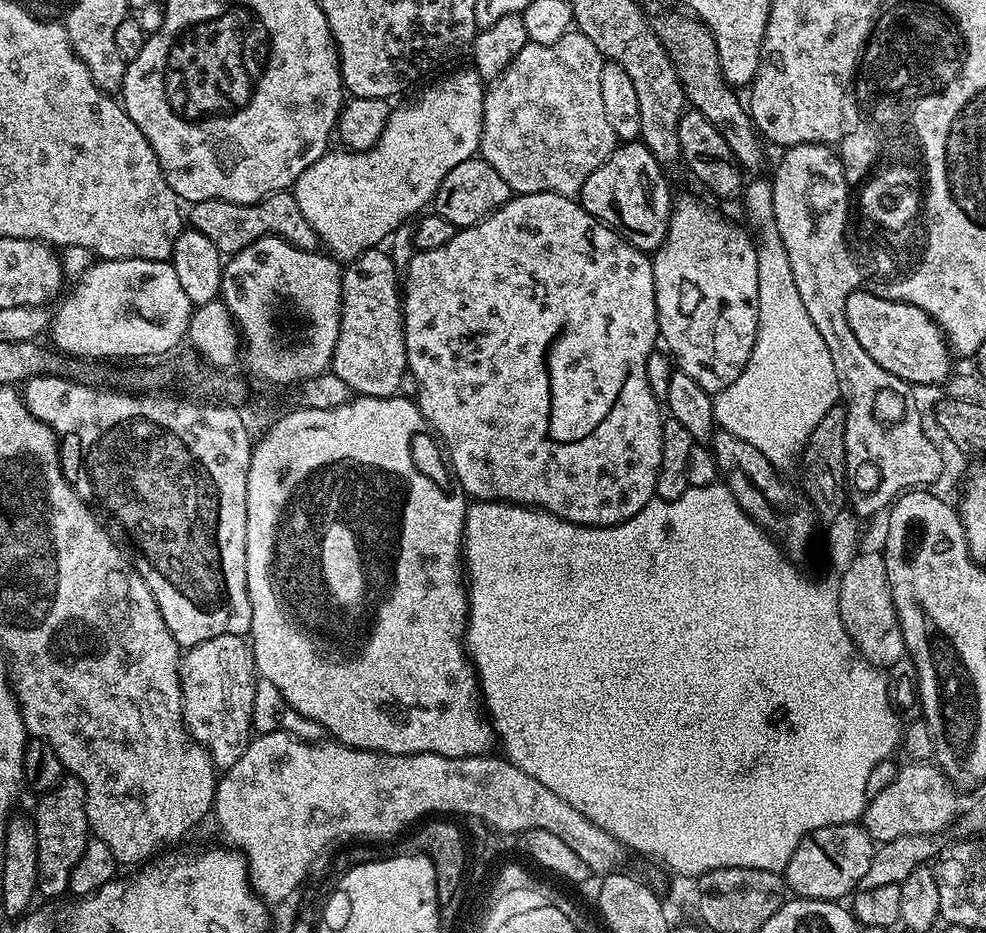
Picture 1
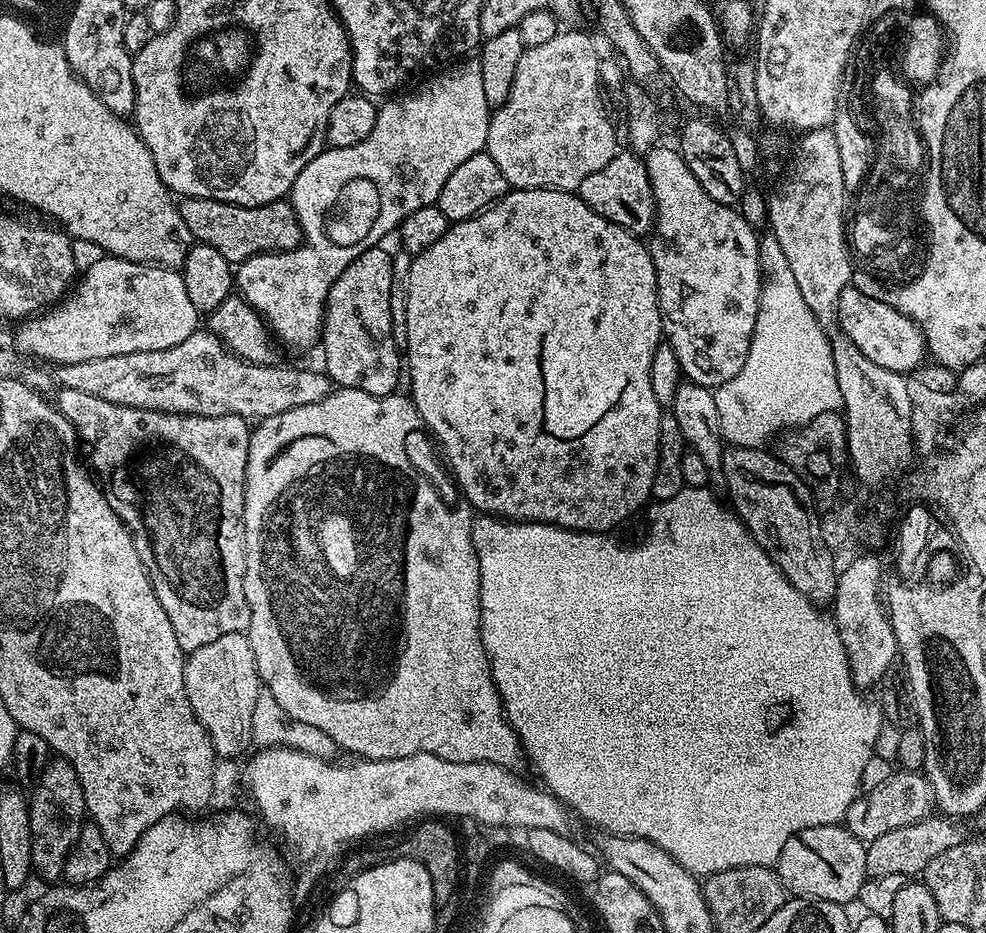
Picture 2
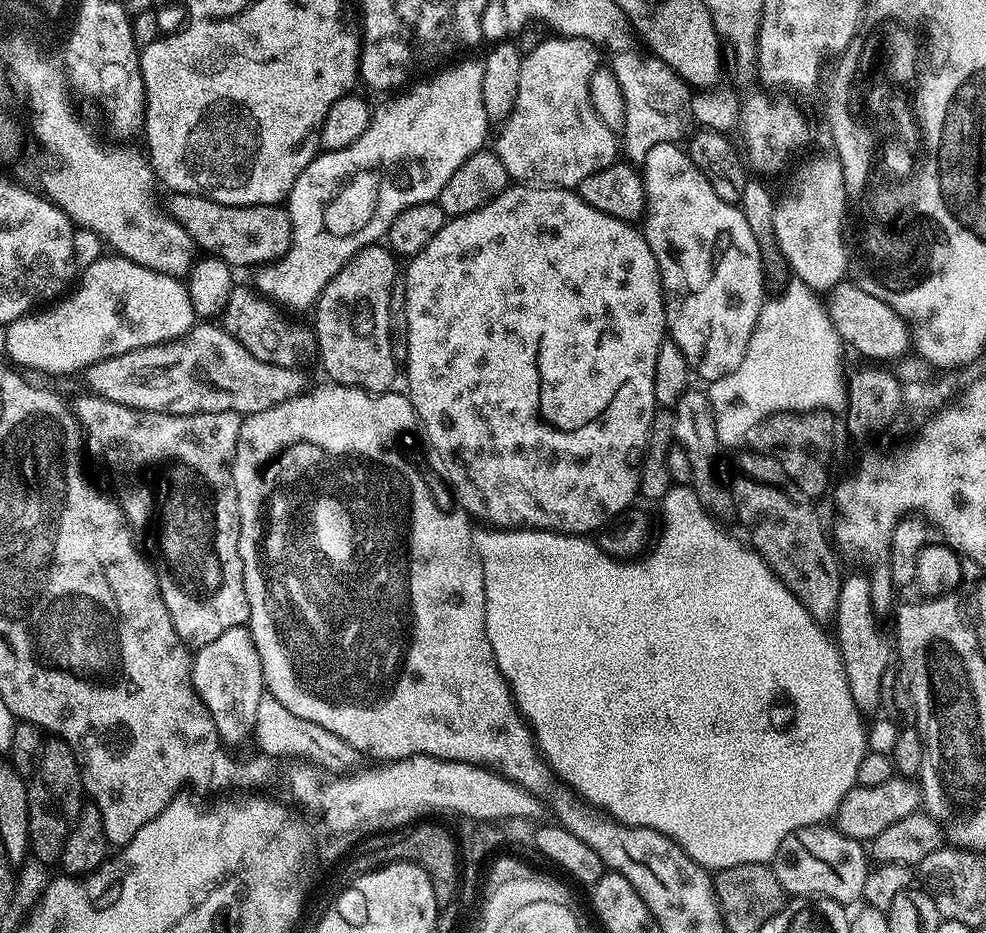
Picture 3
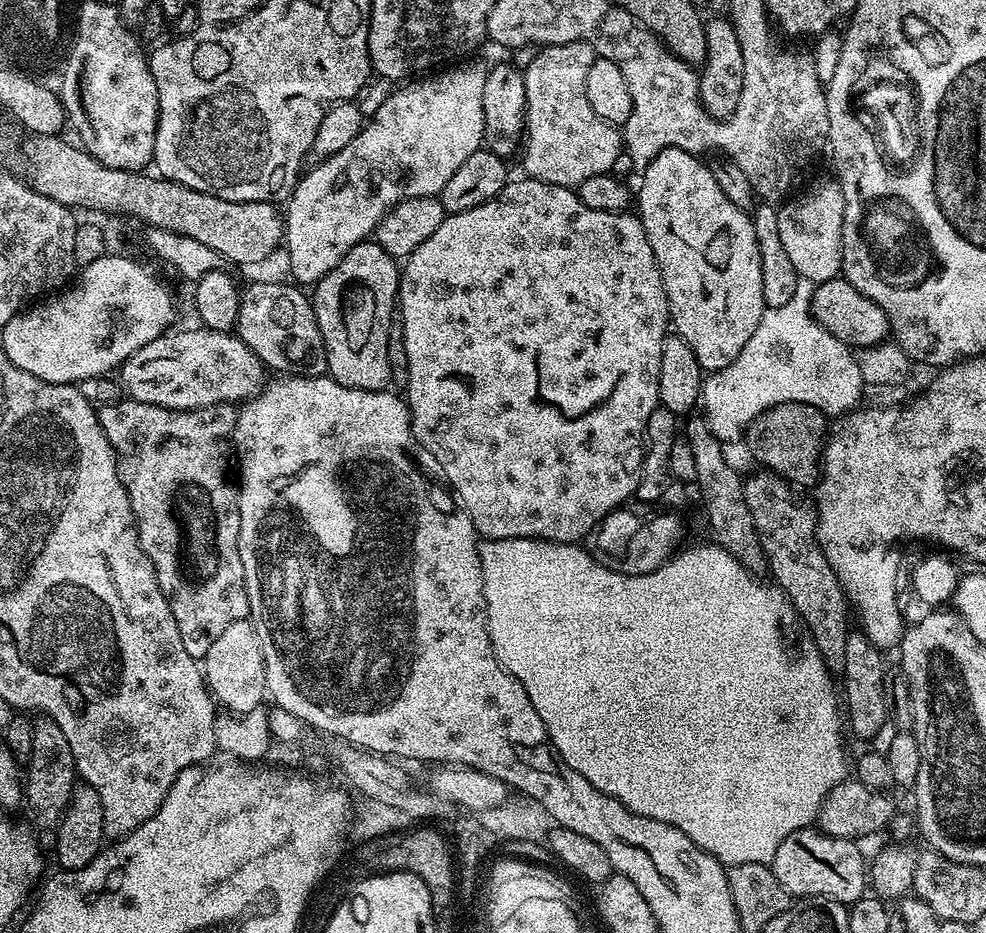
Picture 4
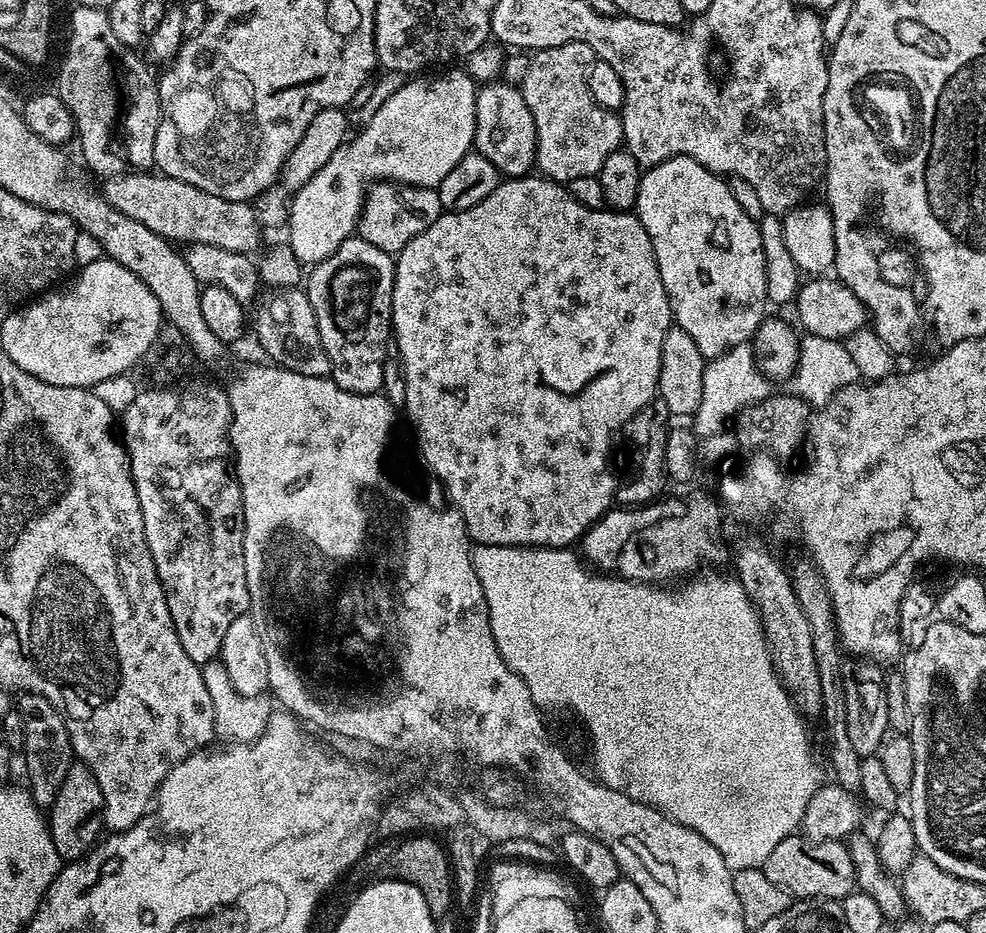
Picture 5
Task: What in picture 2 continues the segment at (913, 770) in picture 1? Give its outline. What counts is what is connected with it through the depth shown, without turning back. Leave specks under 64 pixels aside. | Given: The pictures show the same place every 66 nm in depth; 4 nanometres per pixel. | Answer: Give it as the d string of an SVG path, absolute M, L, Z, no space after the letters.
M893 771L882 786L874 786L857 796L856 801L848 808L843 823L850 834L862 841L882 838L889 830L898 830L898 826L910 826L914 822L924 820L934 812L932 785L920 772Z

